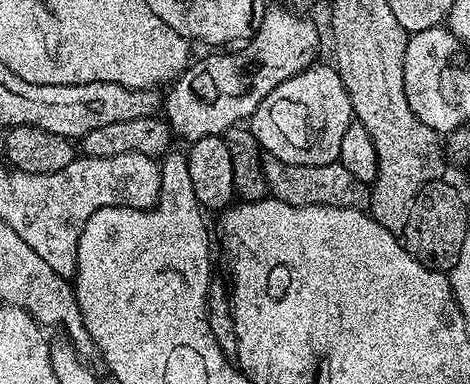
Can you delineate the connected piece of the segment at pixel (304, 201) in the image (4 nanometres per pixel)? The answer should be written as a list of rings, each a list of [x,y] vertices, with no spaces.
[[[264,154],[263,172],[267,189],[272,199],[279,199],[282,203],[308,207],[321,205],[322,207],[352,207],[355,211],[364,210],[370,204],[371,193],[368,184],[357,181],[349,169],[345,169],[338,161],[329,165],[289,165],[277,157]]]

